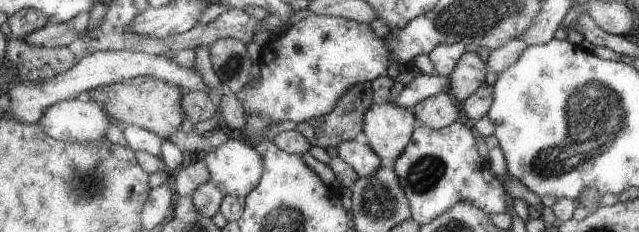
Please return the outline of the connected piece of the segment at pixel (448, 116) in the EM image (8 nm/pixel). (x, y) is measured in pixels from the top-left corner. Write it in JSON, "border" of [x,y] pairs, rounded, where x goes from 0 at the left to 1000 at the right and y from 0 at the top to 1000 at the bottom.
{"border":[[[703,397],[674,414],[642,466],[653,504],[654,539],[668,543],[679,560],[703,547],[725,517],[721,453],[715,453]]]}

